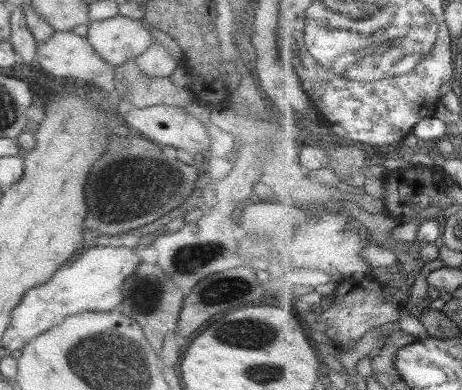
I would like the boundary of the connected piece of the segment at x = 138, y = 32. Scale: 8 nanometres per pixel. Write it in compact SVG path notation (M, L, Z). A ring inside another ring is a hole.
M115 16L108 20L88 24L86 40L110 65L117 67L125 60L138 58L154 43L150 30L143 27L143 20Z

